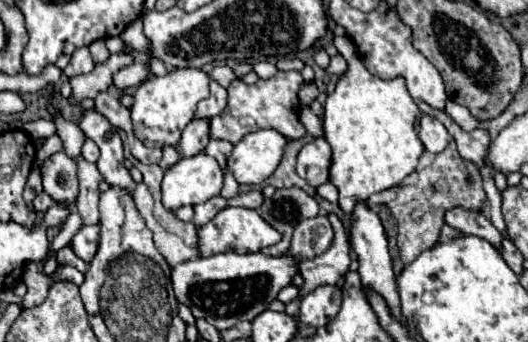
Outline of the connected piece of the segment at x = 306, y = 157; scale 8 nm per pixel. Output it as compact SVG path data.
M325 137L313 139L307 143L297 159L297 173L307 179L313 187L319 187L329 181L329 167L331 167L331 147Z

